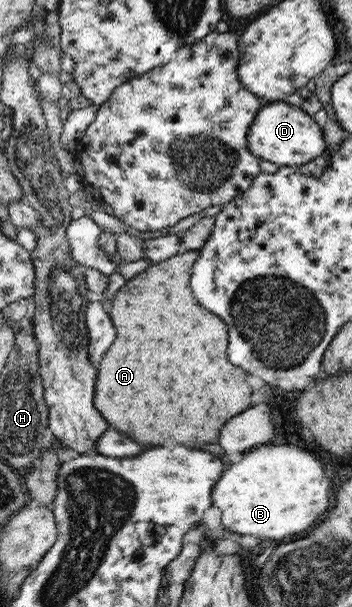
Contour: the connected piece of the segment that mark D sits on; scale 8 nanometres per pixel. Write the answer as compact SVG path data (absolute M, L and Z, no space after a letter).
M275 102L264 106L262 114L258 115L258 122L254 122L254 130L250 131L250 150L258 154L262 160L270 160L279 167L293 167L296 164L310 164L312 158L320 156L324 150L328 152L323 130L312 120L312 116L300 107Z

